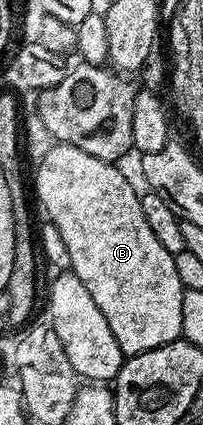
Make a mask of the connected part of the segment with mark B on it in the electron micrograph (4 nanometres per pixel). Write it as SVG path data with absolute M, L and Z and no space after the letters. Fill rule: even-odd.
M54 143L48 153L44 155L42 161L37 162L36 169L38 170L34 173L32 189L33 192L34 189L38 192L38 201L42 204L43 211L46 212L45 216L58 228L60 239L64 239L64 247L68 247L70 269L80 279L80 283L84 283L84 287L88 287L88 295L92 295L92 299L96 299L96 307L100 307L100 311L104 311L104 319L108 319L108 327L112 327L112 335L116 335L116 343L120 343L122 354L133 355L144 351L152 351L156 347L170 345L173 341L177 341L182 337L182 294L184 290L180 278L176 276L174 254L164 251L163 245L156 240L156 235L152 235L152 231L148 228L148 223L144 219L139 190L136 191L130 186L129 179L117 169L118 167L117 164L98 159L78 147Z

